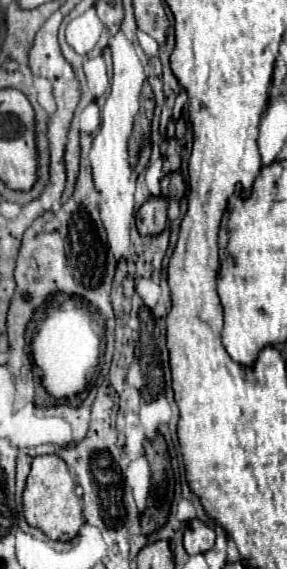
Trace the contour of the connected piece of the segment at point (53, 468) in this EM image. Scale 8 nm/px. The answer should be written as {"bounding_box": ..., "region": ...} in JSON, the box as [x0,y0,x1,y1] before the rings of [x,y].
{"bounding_box":[23,455,83,541],"region":[[[41,455],[33,459],[23,491],[23,513],[31,527],[41,529],[47,537],[57,541],[73,539],[83,525],[81,499],[75,493],[75,481],[63,459],[59,459],[57,455]]]}

